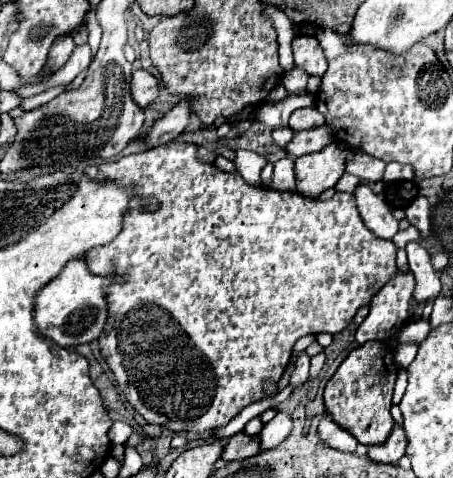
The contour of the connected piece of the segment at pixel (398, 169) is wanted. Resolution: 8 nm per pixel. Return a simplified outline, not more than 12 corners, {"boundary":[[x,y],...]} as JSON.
{"boundary":[[398,162],[386,164],[384,182],[412,180],[412,168]]}

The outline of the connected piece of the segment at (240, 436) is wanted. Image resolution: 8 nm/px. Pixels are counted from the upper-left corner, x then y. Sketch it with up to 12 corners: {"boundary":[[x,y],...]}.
{"boundary":[[238,432],[226,440],[222,460],[260,452],[260,438]]}

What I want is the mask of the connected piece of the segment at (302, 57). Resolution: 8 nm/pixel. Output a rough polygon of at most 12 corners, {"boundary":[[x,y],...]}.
{"boundary":[[314,36],[292,42],[294,66],[324,76],[328,62]]}

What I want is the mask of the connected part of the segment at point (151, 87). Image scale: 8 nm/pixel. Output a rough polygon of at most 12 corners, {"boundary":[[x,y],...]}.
{"boundary":[[132,74],[130,92],[142,110],[158,98],[160,80]]}

